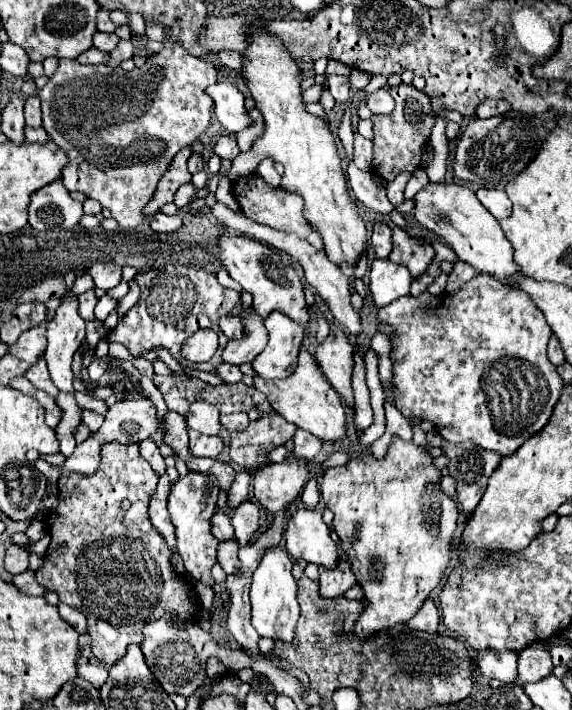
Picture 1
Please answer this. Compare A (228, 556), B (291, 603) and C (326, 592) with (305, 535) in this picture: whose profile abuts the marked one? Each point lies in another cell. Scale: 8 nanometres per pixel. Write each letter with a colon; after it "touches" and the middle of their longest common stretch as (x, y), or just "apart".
A: apart
B: touches (287, 552)
C: touches (331, 568)

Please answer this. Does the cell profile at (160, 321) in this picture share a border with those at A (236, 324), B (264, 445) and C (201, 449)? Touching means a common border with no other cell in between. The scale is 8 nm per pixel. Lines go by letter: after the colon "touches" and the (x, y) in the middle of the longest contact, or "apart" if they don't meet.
A: touches (226, 314)
B: apart
C: apart

